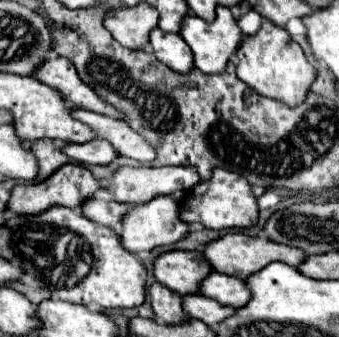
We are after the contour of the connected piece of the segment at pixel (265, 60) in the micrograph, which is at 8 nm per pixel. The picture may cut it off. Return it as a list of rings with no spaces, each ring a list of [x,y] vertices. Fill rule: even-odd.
[[[266,18],[262,20],[262,28],[258,30],[258,34],[244,38],[236,52],[236,58],[236,72],[242,82],[246,82],[260,96],[280,100],[290,108],[296,108],[304,102],[318,74],[316,68],[306,60],[300,44],[294,42],[284,28],[272,24]]]

